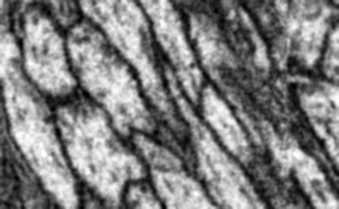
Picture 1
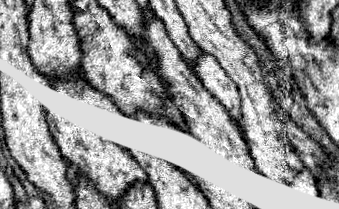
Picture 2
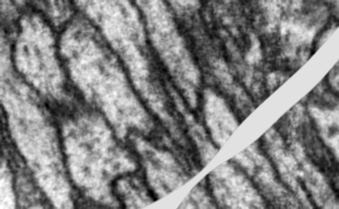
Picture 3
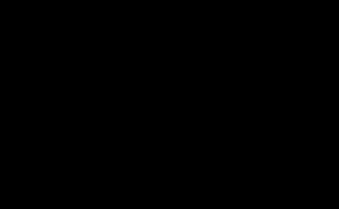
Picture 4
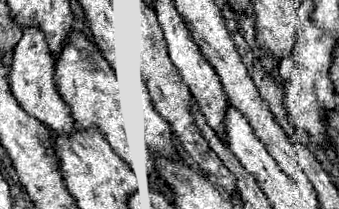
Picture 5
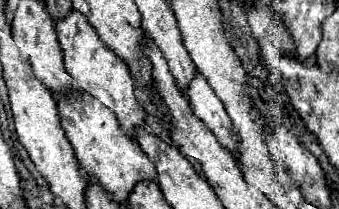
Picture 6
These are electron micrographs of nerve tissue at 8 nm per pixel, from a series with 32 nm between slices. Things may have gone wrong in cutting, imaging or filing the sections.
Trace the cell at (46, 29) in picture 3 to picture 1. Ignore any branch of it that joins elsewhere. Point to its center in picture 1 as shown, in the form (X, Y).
(46, 63)

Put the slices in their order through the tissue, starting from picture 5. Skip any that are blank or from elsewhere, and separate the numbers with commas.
5, 3, 1, 6, 2

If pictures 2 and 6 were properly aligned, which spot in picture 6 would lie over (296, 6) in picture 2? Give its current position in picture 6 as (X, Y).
(288, 17)

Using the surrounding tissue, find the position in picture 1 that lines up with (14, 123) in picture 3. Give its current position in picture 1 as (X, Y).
(15, 124)

